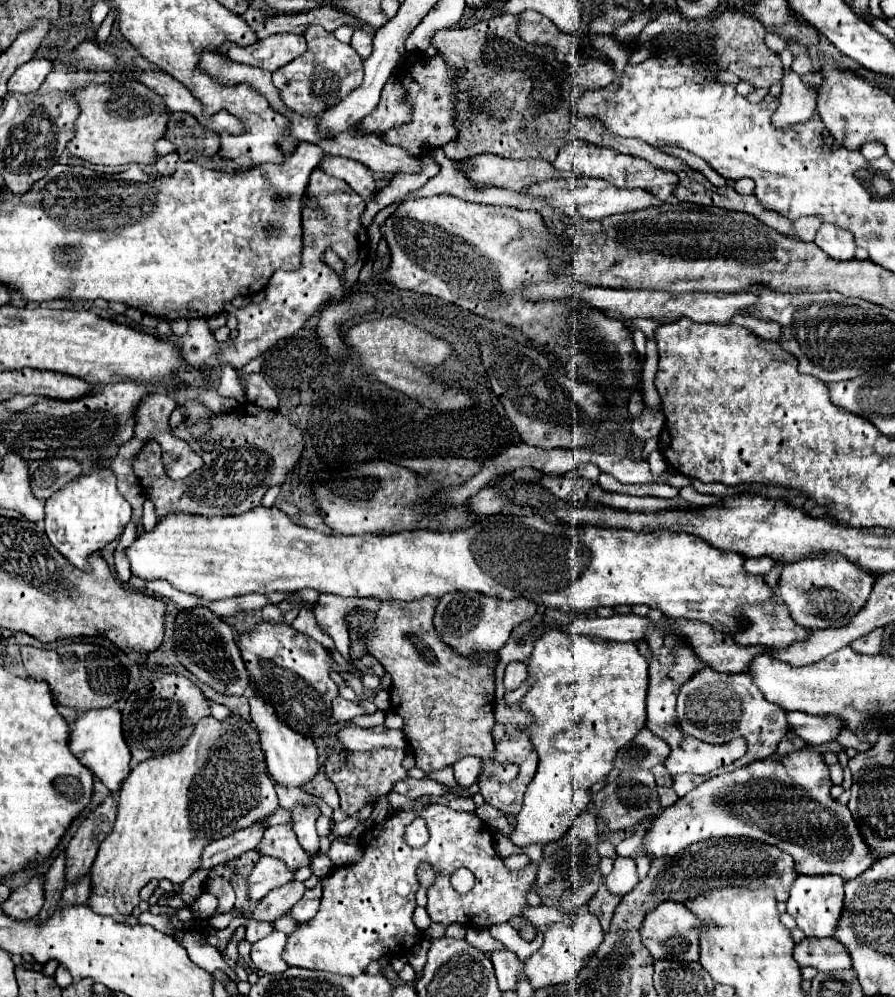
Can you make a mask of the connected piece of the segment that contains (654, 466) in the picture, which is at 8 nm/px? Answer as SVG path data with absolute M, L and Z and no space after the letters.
M655 450L648 459L651 471L655 475L661 475L662 468L667 468L667 462L659 450Z

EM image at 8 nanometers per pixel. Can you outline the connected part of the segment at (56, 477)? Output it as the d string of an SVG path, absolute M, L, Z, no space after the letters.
M41 459L31 461L31 489L39 499L49 499L55 491L65 487L71 479L81 475L81 463L73 459Z

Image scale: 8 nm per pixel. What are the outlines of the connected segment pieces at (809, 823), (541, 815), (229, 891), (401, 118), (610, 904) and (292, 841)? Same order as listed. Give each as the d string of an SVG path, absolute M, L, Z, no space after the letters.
M805 745L803 749L795 751L795 755L785 757L785 767L781 755L773 755L773 773L779 777L779 769L785 769L783 779L755 779L747 769L735 769L731 773L723 773L717 777L707 779L693 791L689 791L685 797L681 797L675 805L665 807L659 815L653 817L645 837L643 837L643 851L649 859L661 859L661 857L675 857L679 855L685 847L691 843L711 839L711 837L749 837L757 839L769 845L779 847L781 851L793 855L795 859L795 869L803 875L825 875L825 873L835 873L841 875L845 881L855 879L861 875L867 867L873 863L873 855L869 853L869 847L865 845L863 837L859 835L857 823L851 817L849 809L837 801L831 799L829 789L831 789L831 779L829 779L829 767L823 763L823 753L817 753L813 745Z
M547 631L535 639L527 667L535 685L519 705L535 717L535 725L529 727L529 733L539 753L539 767L527 787L525 803L511 837L511 841L519 847L529 843L547 845L561 839L577 815L587 809L589 789L609 775L617 751L645 727L645 695L649 683L649 663L637 651L635 643L615 643L599 637L573 637L565 631Z
M223 877L223 879L207 879L201 885L201 891L207 891L207 893L211 893L211 895L215 895L219 899L219 905L217 905L215 915L229 913L233 909L235 891L233 891L233 887L231 887L231 883L229 883L227 877Z
M395 67L395 75L391 75L391 81L383 87L379 105L359 123L355 135L383 135L383 131L405 123L411 123L411 103L407 101L407 91L403 91L399 83L399 67Z
M601 885L599 891L595 893L595 897L591 899L589 911L599 919L603 931L609 929L609 923L611 923L611 917L613 917L613 911L615 911L617 903L619 903L619 899L615 895L609 895L605 885Z
M289 823L267 827L265 837L261 839L257 849L261 851L261 855L277 857L283 863L287 863L289 871L297 871L297 869L309 865L309 861L311 861L311 857L299 845L297 835Z

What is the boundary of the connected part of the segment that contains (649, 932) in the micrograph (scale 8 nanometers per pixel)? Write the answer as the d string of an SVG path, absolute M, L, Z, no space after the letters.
M665 901L659 903L655 909L647 911L643 917L643 923L639 927L639 933L643 937L643 945L649 949L653 959L685 959L685 961L697 961L699 959L699 919L683 905Z

